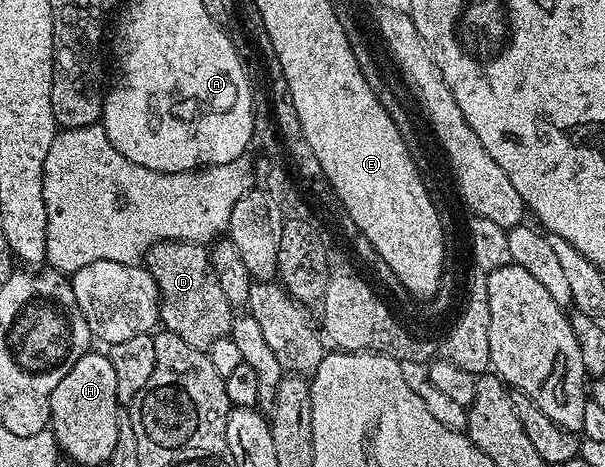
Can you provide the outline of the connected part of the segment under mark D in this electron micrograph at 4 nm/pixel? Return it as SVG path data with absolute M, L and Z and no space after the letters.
M161 241L147 251L145 268L158 284L158 316L165 332L180 335L184 343L208 351L221 337L229 337L236 313L210 265L205 244L196 241Z

